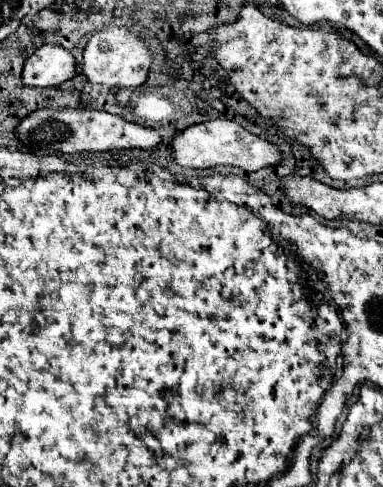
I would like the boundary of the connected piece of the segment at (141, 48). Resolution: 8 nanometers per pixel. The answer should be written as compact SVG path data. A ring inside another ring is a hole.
M106 28L96 32L84 48L84 76L94 84L118 86L118 88L136 88L146 82L148 70L152 64L150 48L128 28Z

